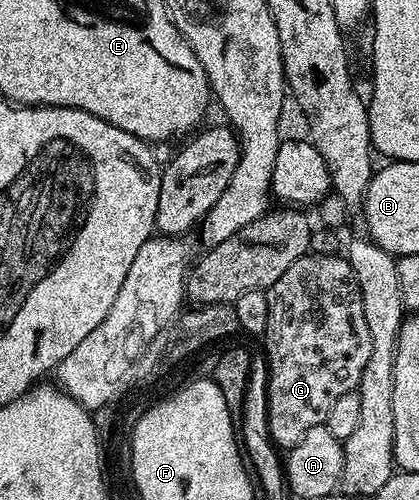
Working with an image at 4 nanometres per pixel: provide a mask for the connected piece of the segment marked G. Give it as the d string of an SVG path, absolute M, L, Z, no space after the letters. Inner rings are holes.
M309 251L266 292L270 319L262 341L268 359L268 435L273 445L287 451L294 448L310 427L323 425L330 407L341 395L359 386L362 371L366 371L366 363L370 363L372 336L362 311L362 291L347 256Z

